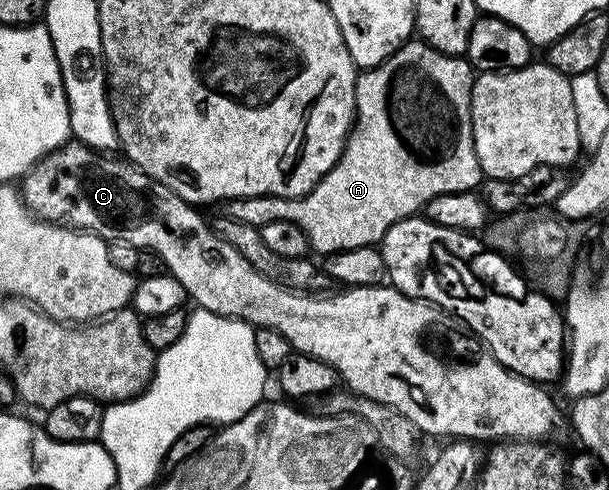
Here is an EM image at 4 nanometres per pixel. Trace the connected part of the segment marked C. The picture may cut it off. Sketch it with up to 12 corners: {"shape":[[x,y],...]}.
{"shape":[[70,141],[39,219],[154,251],[418,432],[545,441],[557,407],[392,285],[289,290],[198,208]]}

